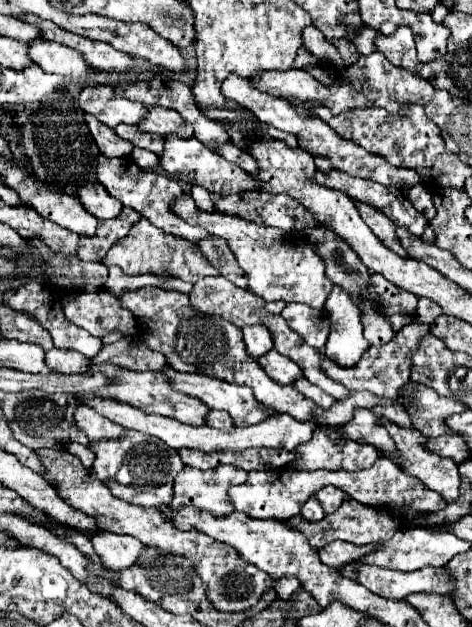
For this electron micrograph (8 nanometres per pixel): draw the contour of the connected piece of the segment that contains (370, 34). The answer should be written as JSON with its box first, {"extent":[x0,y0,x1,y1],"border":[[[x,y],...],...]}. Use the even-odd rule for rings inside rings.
{"extent":[352,26,376,56],"border":[[[364,26],[360,32],[358,32],[358,36],[352,40],[352,44],[356,46],[356,50],[360,52],[360,54],[364,54],[364,56],[368,56],[368,54],[372,54],[376,48],[374,48],[374,38],[376,38],[376,30],[370,30],[368,26]]]}

